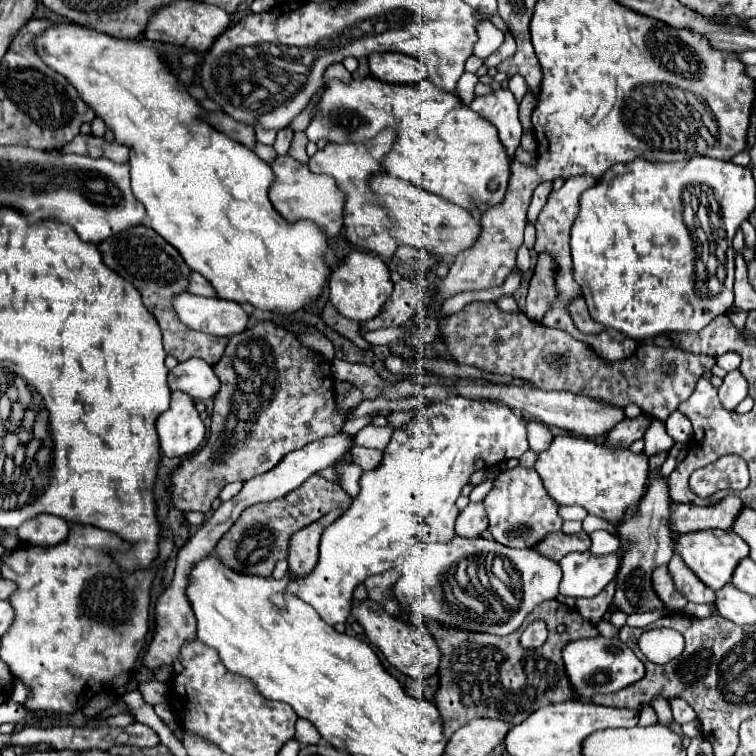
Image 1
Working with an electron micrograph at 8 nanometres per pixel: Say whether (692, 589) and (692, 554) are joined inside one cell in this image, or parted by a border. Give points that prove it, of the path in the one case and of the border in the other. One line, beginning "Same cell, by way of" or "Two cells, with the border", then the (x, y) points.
Two cells, with the border (675, 551), (681, 554), (686, 566), (693, 571), (697, 579), (716, 592)

